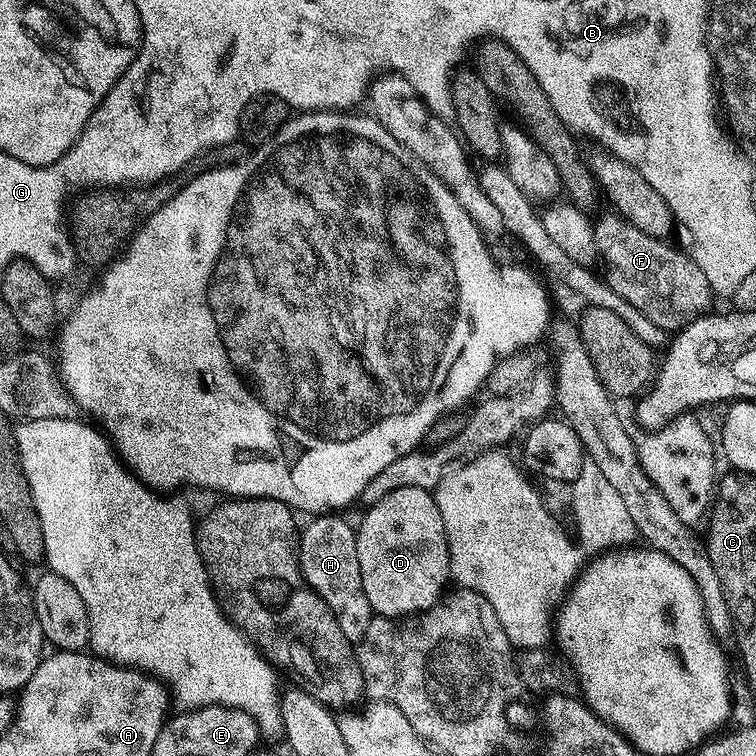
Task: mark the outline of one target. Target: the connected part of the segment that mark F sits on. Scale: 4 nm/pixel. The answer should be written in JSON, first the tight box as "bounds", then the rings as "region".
{"bounds":[595,215,713,330],"region":[[[611,215],[595,221],[596,251],[602,264],[604,260],[608,267],[606,281],[622,298],[646,314],[655,326],[667,330],[684,329],[713,307],[710,282],[706,282],[706,274],[702,274],[687,251],[679,252],[668,245],[667,239],[642,234],[642,230],[628,223],[623,216]]]}

